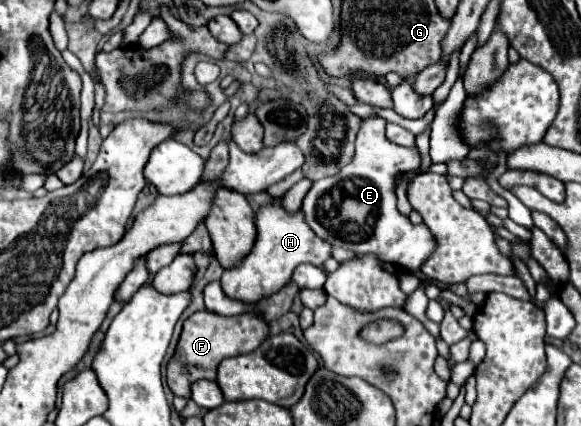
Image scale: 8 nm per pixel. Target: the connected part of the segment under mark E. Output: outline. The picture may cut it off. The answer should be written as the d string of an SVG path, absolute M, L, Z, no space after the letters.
M379 116L363 118L355 142L355 156L351 164L343 166L337 176L313 182L303 198L301 210L307 226L325 242L347 248L355 254L371 252L393 266L419 270L435 244L425 224L413 226L407 216L399 214L393 192L393 178L421 166L417 146L403 148L387 140L385 120Z

